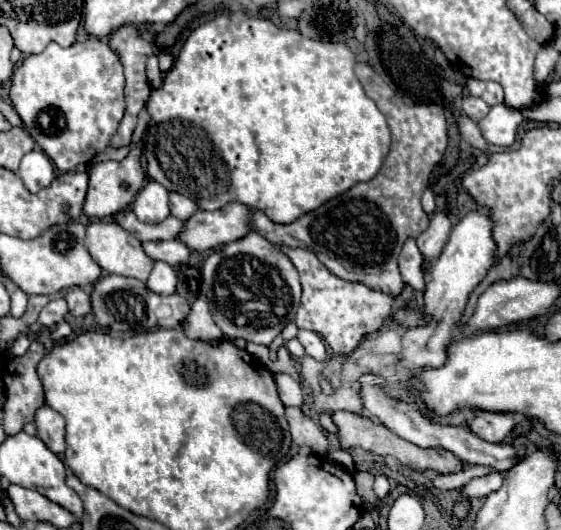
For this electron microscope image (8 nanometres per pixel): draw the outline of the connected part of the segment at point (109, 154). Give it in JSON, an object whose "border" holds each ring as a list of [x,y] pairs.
{"border":[[[130,145],[128,147],[121,147],[120,149],[114,149],[112,147],[107,147],[104,151],[97,153],[94,158],[90,161],[88,164],[88,169],[91,168],[93,164],[96,164],[101,161],[107,161],[107,160],[115,160],[115,161],[121,161],[128,155],[130,150]]]}

